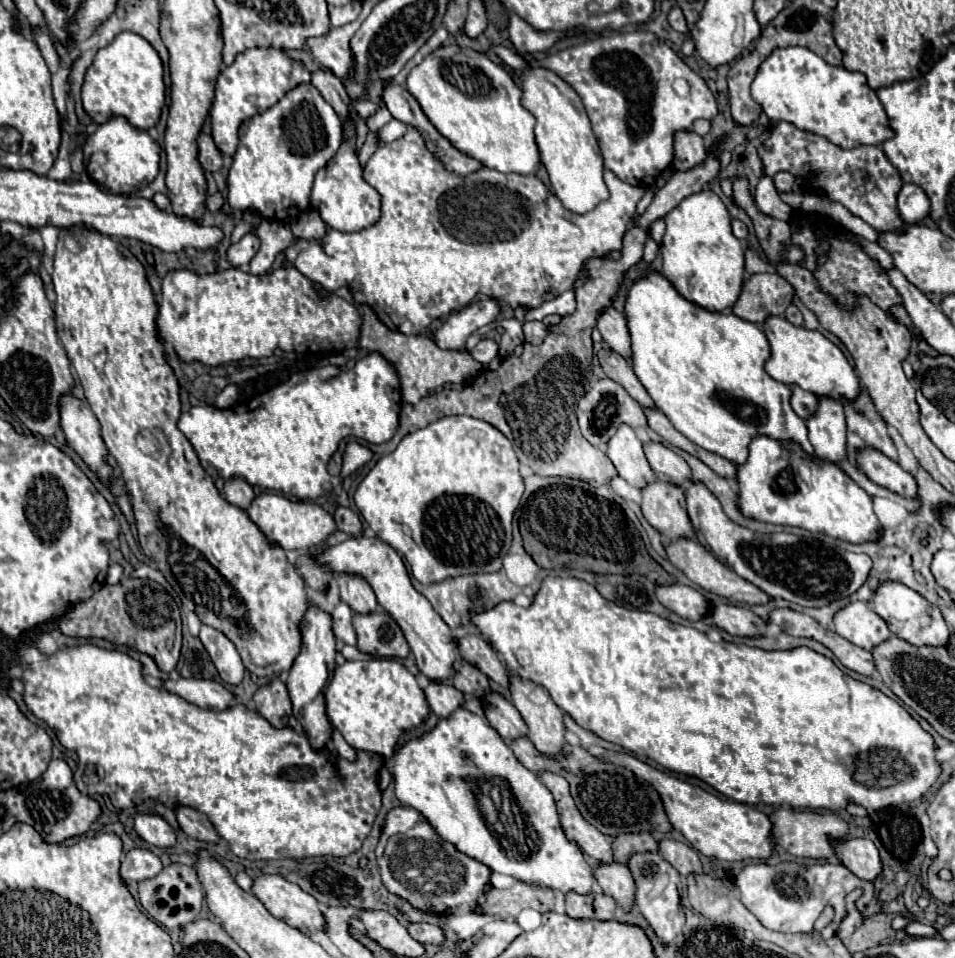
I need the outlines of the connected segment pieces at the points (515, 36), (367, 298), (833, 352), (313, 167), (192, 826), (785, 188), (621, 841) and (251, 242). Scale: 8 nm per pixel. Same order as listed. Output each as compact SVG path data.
M511 16L509 22L509 40L515 46L517 54L537 54L549 50L565 34L561 32L537 32L519 16Z
M407 126L403 138L377 148L363 170L363 178L381 196L381 216L375 224L359 232L329 230L319 240L295 238L283 254L289 264L313 282L321 296L337 292L339 286L347 288L357 304L371 306L387 328L401 334L419 334L435 318L465 308L477 292L501 300L511 310L533 310L557 298L573 286L587 258L621 250L623 234L633 222L637 202L643 196L643 188L631 186L605 170L605 184L611 196L587 214L573 214L561 206L557 196L547 194L537 176L503 174L491 168L481 168L467 178L447 172L425 148L413 126Z
M771 316L765 324L763 330L767 334L767 340L771 344L771 358L767 362L767 372L777 380L787 386L799 386L803 390L813 392L819 398L835 398L839 402L855 402L863 386L859 382L859 376L855 368L849 364L845 354L831 342L827 340L821 332L807 330L807 328L797 328L785 318Z
M301 84L269 110L243 122L239 148L227 176L227 202L231 208L267 220L293 222L309 208L313 178L343 144L343 124L335 110L311 84Z
M177 806L175 814L177 814L177 822L179 822L181 830L187 836L191 836L199 842L207 842L207 844L217 844L219 842L219 836L217 836L215 828L211 826L211 822L205 814L201 814L193 808L187 808L187 806Z
M787 172L775 174L775 188L781 190L781 192L789 192L791 186L793 186L793 182L795 182L793 174L787 174Z
M621 834L613 840L613 856L615 862L627 864L631 854L639 852L657 852L659 844L651 834Z
M247 232L237 244L233 244L233 246L229 248L227 256L229 256L229 260L231 260L235 266L239 266L239 268L247 268L249 262L251 262L251 258L259 252L259 248L261 248L261 240L259 240L259 236Z

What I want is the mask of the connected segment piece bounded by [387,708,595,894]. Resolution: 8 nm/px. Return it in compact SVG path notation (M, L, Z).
M459 708L455 710L453 716L445 718L445 720L439 720L439 724L429 732L429 734L423 734L419 740L409 740L389 762L387 762L387 768L389 772L393 774L395 778L395 796L399 798L399 802L403 806L411 806L415 810L419 810L427 822L431 822L435 834L439 834L439 838L443 838L445 842L451 842L459 852L467 854L469 858L475 858L477 862L483 862L485 866L489 866L493 872L499 872L499 874L507 874L507 876L513 876L521 882L527 882L527 884L539 884L539 886L545 886L545 888L553 888L553 890L561 890L563 894L567 892L577 892L577 894L591 894L593 892L593 886L595 886L595 872L593 868L587 864L583 852L579 850L579 846L575 846L575 842L571 842L565 834L563 834L563 828L559 826L559 814L557 814L557 806L555 806L555 800L551 796L551 792L539 782L537 774L533 774L531 770L527 770L513 754L513 750L503 742L503 738L497 734L495 728L489 726L489 722L485 722L483 718L471 714L469 710L465 708Z

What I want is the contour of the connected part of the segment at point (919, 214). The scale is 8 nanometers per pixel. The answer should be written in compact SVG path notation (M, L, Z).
M905 184L897 196L899 214L905 222L921 222L931 212L931 202L927 202L927 194L919 190L915 184Z

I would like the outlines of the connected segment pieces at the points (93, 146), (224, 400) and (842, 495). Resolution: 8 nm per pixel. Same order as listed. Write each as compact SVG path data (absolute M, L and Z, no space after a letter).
M113 116L87 138L87 142L83 144L83 154L91 180L101 184L109 192L131 194L155 180L159 172L161 146L149 136L147 130L135 128L123 116Z
M227 386L219 396L217 396L217 400L215 400L215 406L217 408L229 408L235 400L237 400L237 386Z
M757 436L749 444L749 458L743 466L737 466L737 482L739 482L739 504L741 512L749 518L757 518L769 524L781 526L799 526L809 532L821 532L831 538L839 538L851 544L877 542L883 532L875 512L871 496L857 486L839 466L821 462L815 456L807 456L799 444L795 442L779 442L767 436Z

